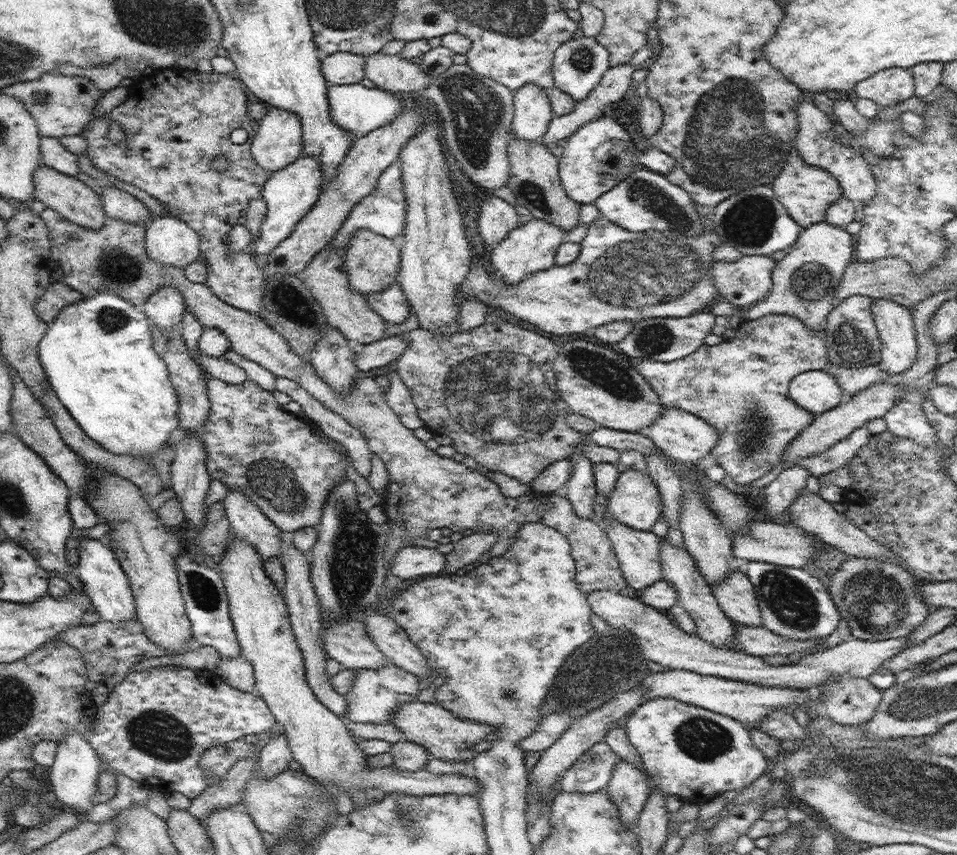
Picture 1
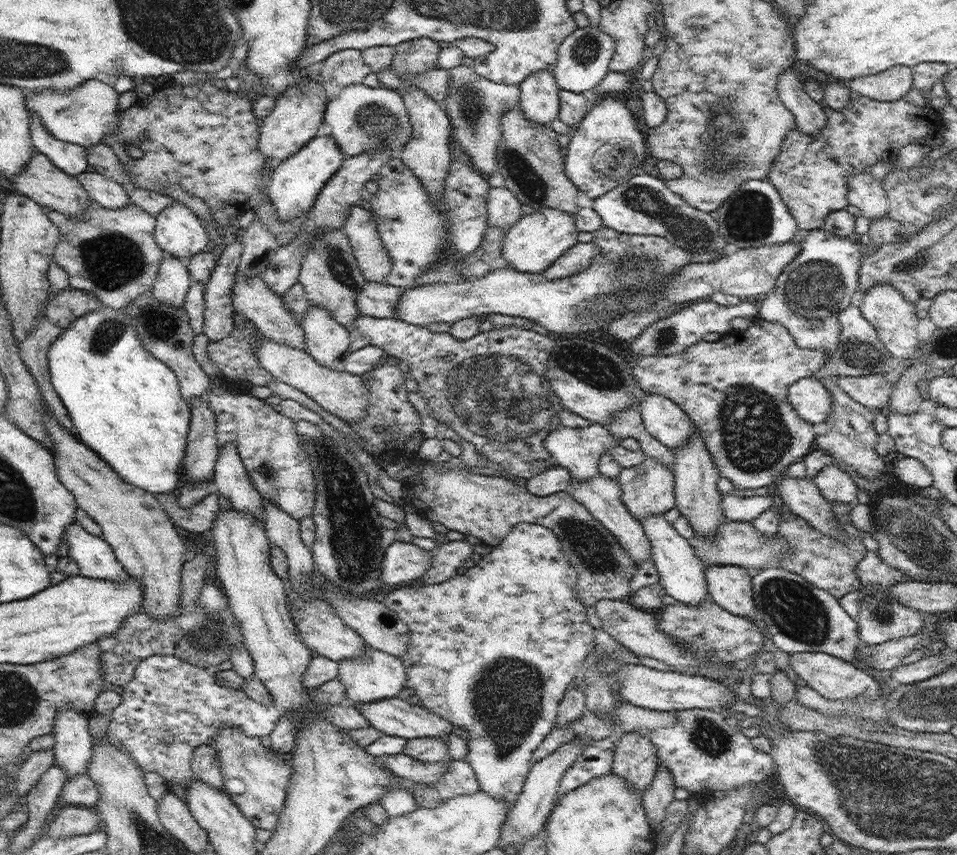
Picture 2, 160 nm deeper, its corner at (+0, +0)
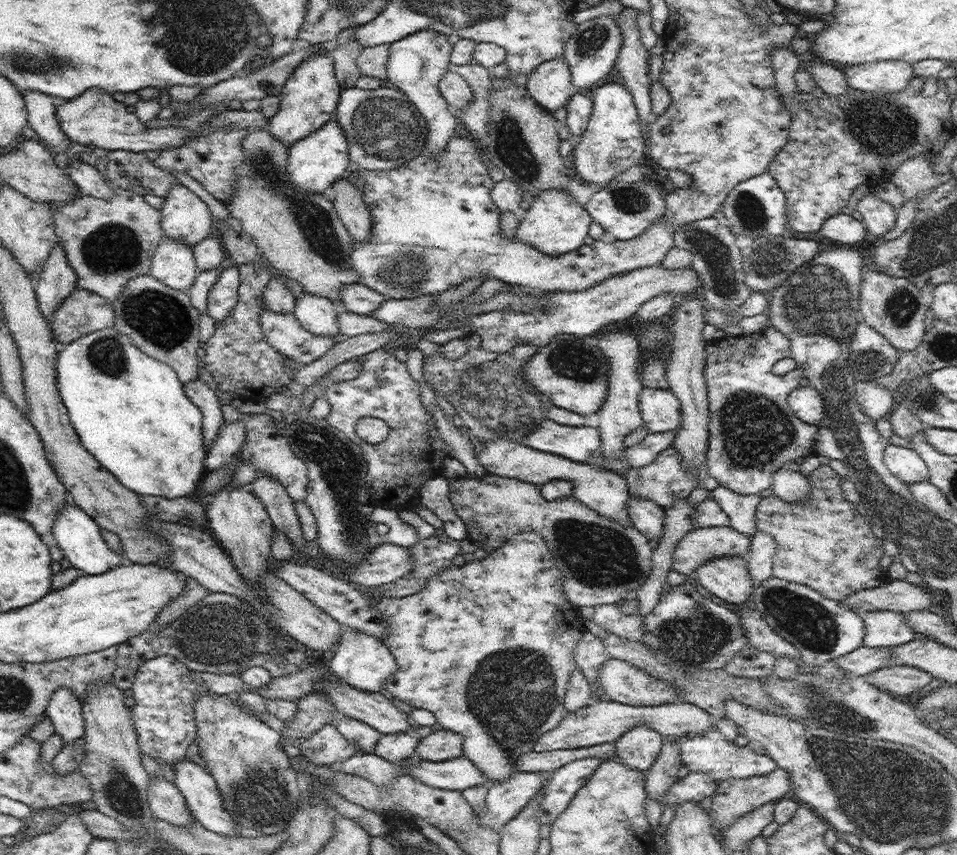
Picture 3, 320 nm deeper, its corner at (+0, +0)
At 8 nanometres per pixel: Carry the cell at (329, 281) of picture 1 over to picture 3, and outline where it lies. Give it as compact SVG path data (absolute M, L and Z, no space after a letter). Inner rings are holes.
M251 129L242 142L245 157L243 164L235 172L238 177L236 192L230 200L223 202L230 213L230 218L240 221L243 231L250 236L258 249L262 249L262 255L275 270L277 269L287 279L293 278L301 282L306 293L329 298L338 315L346 311L341 303L341 288L347 284L358 283L360 280L358 273L350 264L354 242L340 221L333 203L328 202L322 194L302 194L292 186L287 171L289 148L270 130Z

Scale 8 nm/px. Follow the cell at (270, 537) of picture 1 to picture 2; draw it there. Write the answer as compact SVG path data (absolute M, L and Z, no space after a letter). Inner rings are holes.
M236 443L225 444L219 449L213 486L217 492L230 499L233 509L251 514L264 524L264 498L254 486L240 457Z

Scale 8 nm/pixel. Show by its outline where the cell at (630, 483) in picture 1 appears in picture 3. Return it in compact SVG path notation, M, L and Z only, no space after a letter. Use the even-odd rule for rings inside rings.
M670 445L657 454L657 458L652 464L648 464L644 468L628 468L628 471L624 473L624 477L629 488L630 497L653 500L663 510L670 508L680 499L686 499L692 490L700 486L700 482L699 478L682 464L682 460L678 456L676 447Z

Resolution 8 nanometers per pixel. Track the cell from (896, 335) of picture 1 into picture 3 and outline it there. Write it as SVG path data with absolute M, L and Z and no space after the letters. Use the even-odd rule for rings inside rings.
M864 268L859 290L859 305L866 325L874 328L898 351L918 348L925 336L924 319L930 316L930 308L920 302L921 288L907 278L892 276L876 268Z

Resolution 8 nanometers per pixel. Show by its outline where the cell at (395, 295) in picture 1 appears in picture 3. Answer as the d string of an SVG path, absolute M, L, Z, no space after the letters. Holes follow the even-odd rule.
M361 282L347 284L341 288L341 303L346 311L354 314L372 316L372 312L375 312L386 299L387 296Z

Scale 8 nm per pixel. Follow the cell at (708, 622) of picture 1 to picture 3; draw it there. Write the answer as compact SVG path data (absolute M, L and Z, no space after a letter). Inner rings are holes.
M629 497L627 502L627 513L634 528L637 528L642 534L645 534L649 540L657 539L657 537L660 536L660 542L665 523L665 512L661 506L658 506L658 504L650 499Z

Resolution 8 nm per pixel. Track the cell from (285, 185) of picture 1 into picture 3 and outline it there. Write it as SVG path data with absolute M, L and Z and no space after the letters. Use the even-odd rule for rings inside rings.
M332 118L316 132L311 132L303 139L297 140L289 148L288 176L292 186L302 194L322 194L327 188L333 187L336 180L341 179L348 168L349 146L346 133L340 123Z

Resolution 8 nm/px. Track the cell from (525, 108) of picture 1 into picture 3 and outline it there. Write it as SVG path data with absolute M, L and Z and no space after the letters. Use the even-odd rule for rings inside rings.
M555 58L542 62L528 75L525 87L530 96L548 112L553 113L564 107L576 92L569 65L566 59Z

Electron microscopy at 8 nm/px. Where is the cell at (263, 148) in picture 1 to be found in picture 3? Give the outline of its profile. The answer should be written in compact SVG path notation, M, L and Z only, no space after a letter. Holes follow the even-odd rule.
M329 50L314 53L309 58L305 58L287 78L279 95L280 108L269 118L267 130L290 148L297 140L303 139L311 132L316 132L334 118L344 89L336 80L334 59L329 55Z

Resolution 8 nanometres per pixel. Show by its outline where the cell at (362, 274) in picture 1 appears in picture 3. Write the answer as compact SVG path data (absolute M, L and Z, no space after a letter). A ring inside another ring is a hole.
M339 179L333 184L333 206L353 242L368 242L372 233L373 213L366 207L363 195L349 180Z

